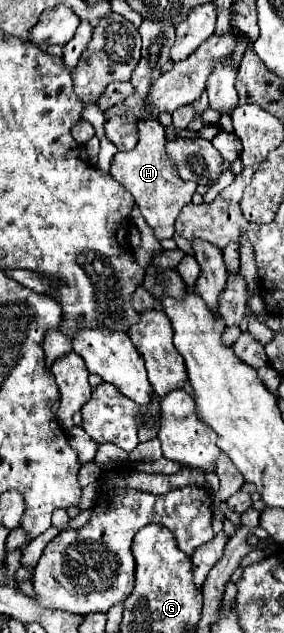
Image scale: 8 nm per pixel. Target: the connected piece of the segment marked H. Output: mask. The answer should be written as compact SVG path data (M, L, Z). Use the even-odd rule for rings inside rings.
M139 121L137 147L127 153L117 153L111 163L113 179L119 181L135 197L135 203L147 225L155 231L157 241L171 239L175 235L175 219L181 209L191 203L191 197L197 187L195 183L179 179L177 171L173 171L173 165L165 155L165 139L165 129L157 121Z

